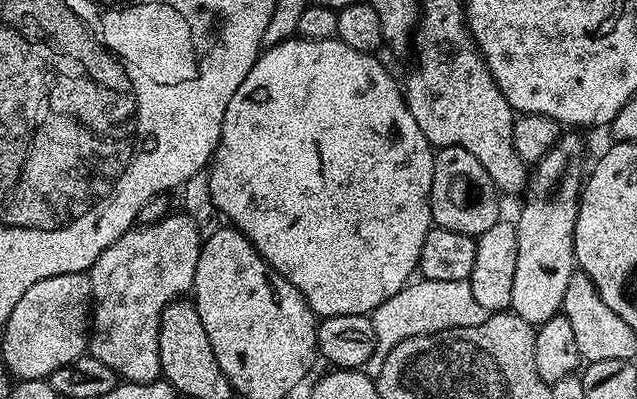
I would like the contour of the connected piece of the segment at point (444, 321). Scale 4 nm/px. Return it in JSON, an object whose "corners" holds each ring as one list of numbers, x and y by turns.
{"corners":[[412,280,397,292,397,296,389,296,385,305,380,306,377,311,377,318,380,323,387,322,387,343,388,347,401,344,401,340,409,340,409,336,421,336,441,332,449,328,473,328,473,324,485,324,489,311,481,308,481,303,473,297,473,288,470,281,461,280]]}

